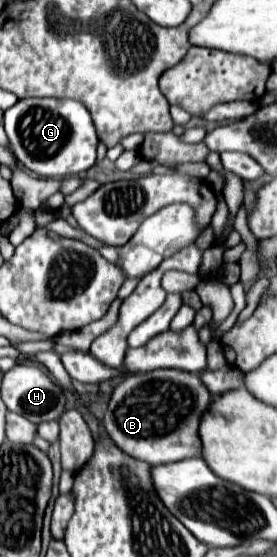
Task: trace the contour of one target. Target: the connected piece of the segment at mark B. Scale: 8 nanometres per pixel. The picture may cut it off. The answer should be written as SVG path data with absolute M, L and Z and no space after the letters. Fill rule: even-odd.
M152 370L146 374L130 374L122 384L114 388L102 424L110 432L118 448L130 452L130 456L134 456L136 460L146 460L150 466L160 466L202 454L198 428L210 404L212 404L212 394L202 384L198 374L184 370Z

